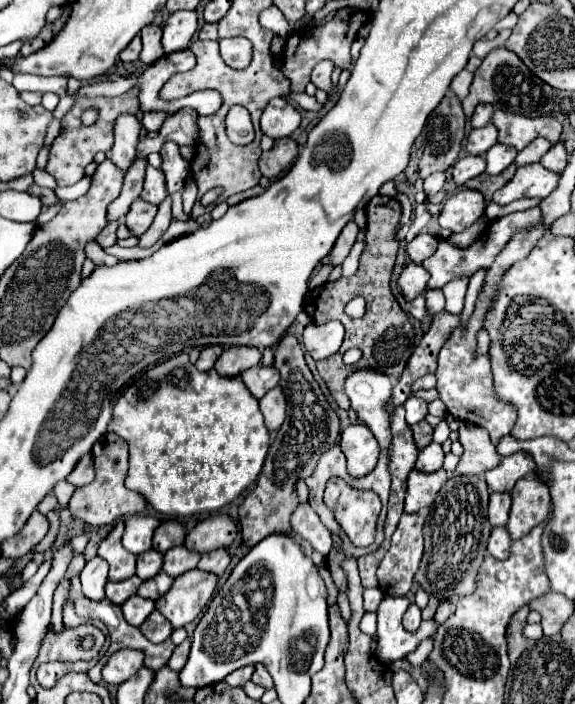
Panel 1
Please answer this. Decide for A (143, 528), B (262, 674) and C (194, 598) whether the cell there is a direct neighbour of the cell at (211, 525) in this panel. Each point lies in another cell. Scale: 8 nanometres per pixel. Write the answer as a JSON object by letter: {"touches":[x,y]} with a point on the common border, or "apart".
{"A":"apart","B":"apart","C":"apart"}

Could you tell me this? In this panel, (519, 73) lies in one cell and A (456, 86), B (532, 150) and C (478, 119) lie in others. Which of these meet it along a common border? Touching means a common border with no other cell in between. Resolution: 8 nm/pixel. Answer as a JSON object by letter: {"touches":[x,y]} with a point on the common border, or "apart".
{"A":{"touches":[469,88]},"B":"apart","C":{"touches":[481,104]}}

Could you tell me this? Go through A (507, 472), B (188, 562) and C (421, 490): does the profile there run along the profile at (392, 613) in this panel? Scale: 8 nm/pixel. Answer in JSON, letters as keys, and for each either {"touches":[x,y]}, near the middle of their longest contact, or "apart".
{"A":"apart","B":"apart","C":"apart"}

